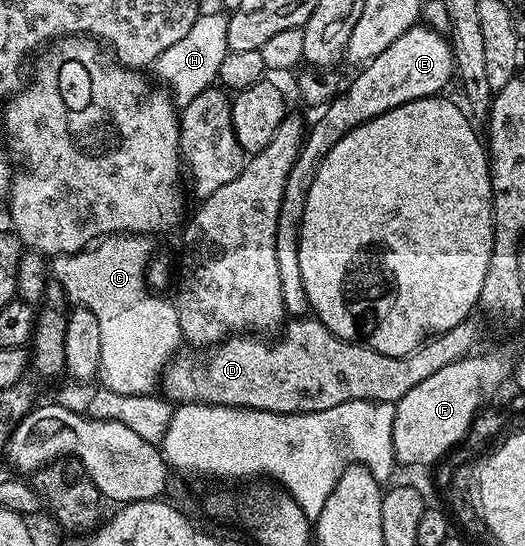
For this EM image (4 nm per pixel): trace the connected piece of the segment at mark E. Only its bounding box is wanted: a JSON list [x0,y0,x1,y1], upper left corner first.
[275,24,454,318]

